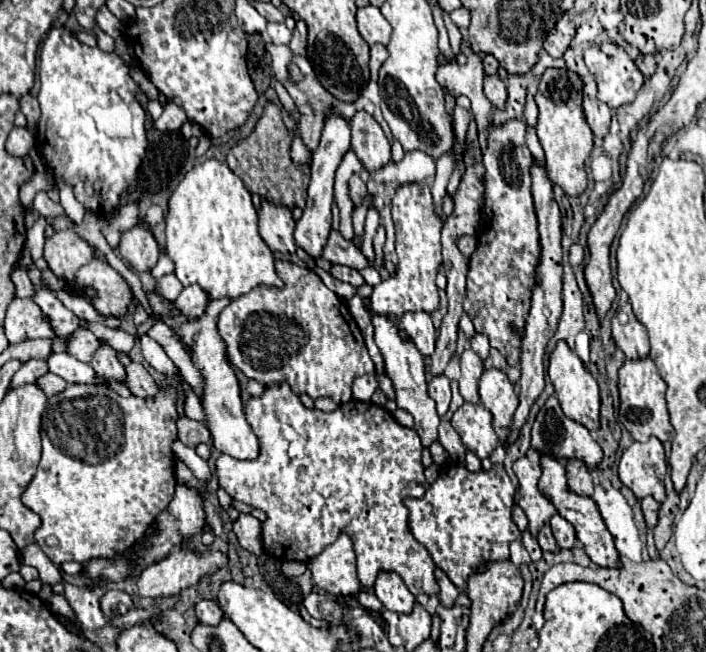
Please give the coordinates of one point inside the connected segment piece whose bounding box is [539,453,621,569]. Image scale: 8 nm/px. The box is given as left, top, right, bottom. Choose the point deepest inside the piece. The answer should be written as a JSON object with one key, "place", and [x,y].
{"place":[582,513]}

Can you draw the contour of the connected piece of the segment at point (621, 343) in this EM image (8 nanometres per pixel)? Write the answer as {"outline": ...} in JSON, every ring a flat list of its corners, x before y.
{"outline":[[629,303,619,307,613,317,613,341,631,361,645,359,649,355,647,331,633,315]]}

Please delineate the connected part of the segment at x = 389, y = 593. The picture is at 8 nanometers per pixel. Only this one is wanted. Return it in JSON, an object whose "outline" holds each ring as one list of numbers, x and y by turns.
{"outline":[[381,571,377,575,373,591,375,591,375,595,379,597,379,601,383,603,385,609,397,611,397,613,411,613,415,597,397,573]]}

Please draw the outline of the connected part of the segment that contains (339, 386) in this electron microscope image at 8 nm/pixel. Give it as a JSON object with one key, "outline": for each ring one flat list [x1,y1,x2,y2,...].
{"outline":[[275,261,279,279,285,283,283,289,259,285,251,293,233,299,217,319,217,329,227,345,229,361,249,379,261,385,289,383,291,391,301,395,307,393,311,399,331,397,335,403,347,403,351,399,351,383,355,377,373,373,375,365,367,353,361,333,351,327,343,313,347,313,345,303,323,285,317,273,299,267,291,261]]}

